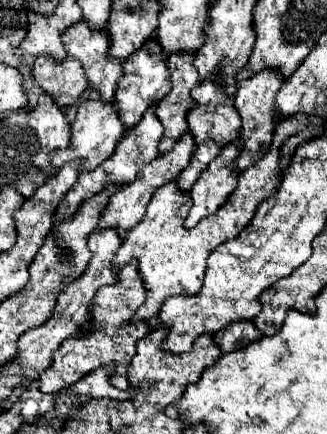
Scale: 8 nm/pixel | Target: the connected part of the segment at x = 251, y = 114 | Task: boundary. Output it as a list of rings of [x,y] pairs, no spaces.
[[[262,70],[260,74],[254,74],[248,80],[240,80],[240,88],[236,92],[234,106],[236,106],[238,114],[242,116],[240,136],[244,140],[244,150],[236,158],[236,170],[246,170],[248,166],[252,166],[260,158],[264,158],[264,154],[268,152],[272,134],[274,134],[274,126],[278,122],[278,110],[276,110],[274,102],[276,102],[276,94],[282,84],[284,84],[284,78],[280,78],[280,74],[276,74],[276,70]]]

